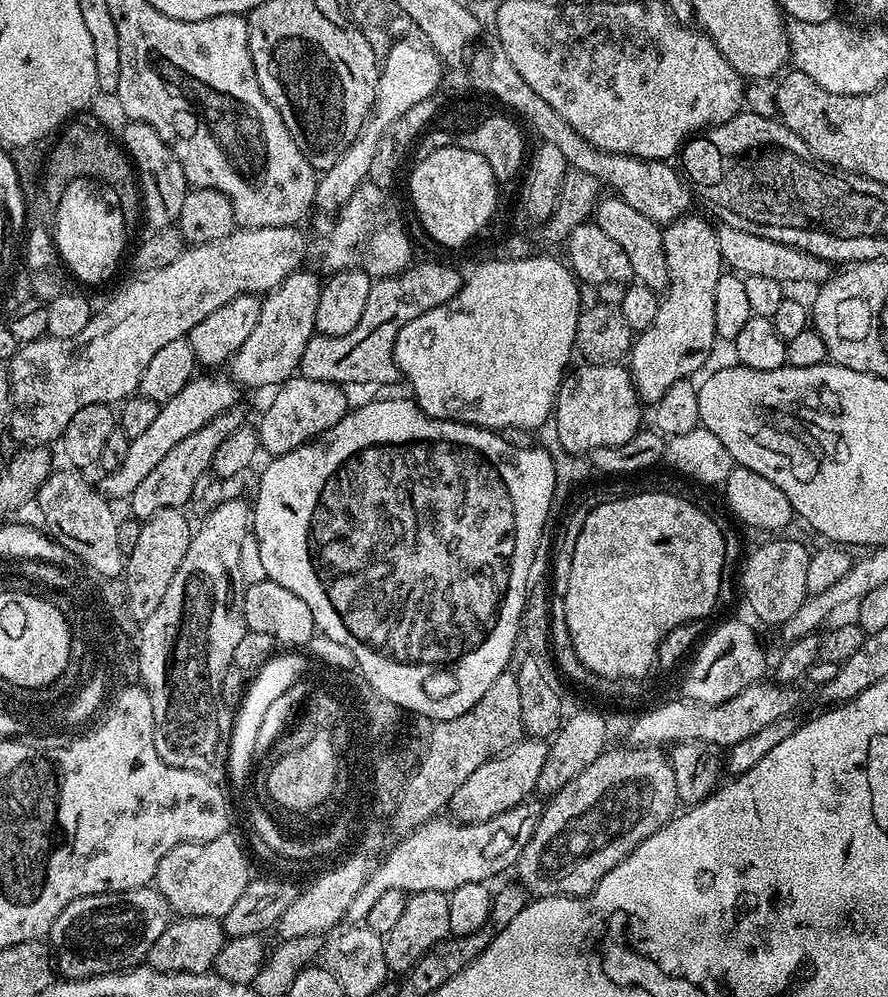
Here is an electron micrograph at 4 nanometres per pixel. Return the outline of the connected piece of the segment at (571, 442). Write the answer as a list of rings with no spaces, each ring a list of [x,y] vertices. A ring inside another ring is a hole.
[[[623,363],[584,364],[577,372],[569,371],[556,392],[554,419],[558,438],[565,450],[573,454],[588,454],[602,446],[622,446],[622,442],[630,442],[641,431],[640,407],[636,383]]]

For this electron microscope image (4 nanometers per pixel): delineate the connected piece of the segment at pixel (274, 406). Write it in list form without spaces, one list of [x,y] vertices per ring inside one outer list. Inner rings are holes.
[[[299,374],[284,381],[275,389],[272,401],[258,423],[260,446],[269,457],[281,456],[330,430],[350,411],[346,394],[339,384],[314,382]]]

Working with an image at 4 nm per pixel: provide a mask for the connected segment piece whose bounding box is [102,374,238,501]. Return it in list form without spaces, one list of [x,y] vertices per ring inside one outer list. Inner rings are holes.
[[[197,375],[186,386],[182,386],[182,390],[174,394],[174,398],[161,404],[157,420],[141,436],[130,441],[126,450],[126,462],[122,462],[118,470],[103,477],[104,495],[113,501],[127,501],[134,494],[134,490],[138,490],[138,482],[142,482],[142,478],[146,478],[146,474],[150,474],[150,470],[154,470],[154,466],[158,466],[158,462],[162,462],[162,458],[166,458],[166,453],[174,446],[178,446],[182,438],[194,434],[194,430],[202,430],[202,426],[206,426],[210,418],[237,407],[237,385],[227,375],[224,376]]]

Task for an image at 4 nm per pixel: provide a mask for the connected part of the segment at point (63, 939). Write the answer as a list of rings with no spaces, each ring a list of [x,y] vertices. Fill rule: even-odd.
[[[155,887],[135,888],[121,892],[103,892],[86,898],[72,900],[58,918],[46,937],[54,957],[54,968],[61,972],[64,980],[89,980],[95,976],[110,976],[114,972],[127,972],[145,963],[150,946],[158,939],[158,934],[166,930],[170,922],[170,909],[166,898]]]

